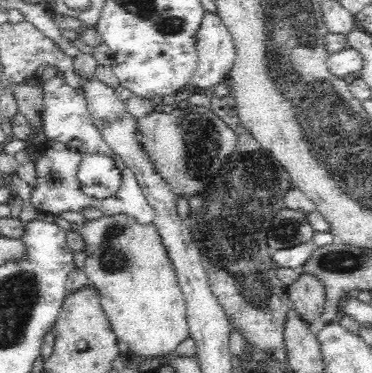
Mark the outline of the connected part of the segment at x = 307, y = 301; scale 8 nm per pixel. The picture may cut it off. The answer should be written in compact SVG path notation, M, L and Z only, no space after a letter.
M300 272L300 276L292 284L289 284L287 289L291 306L300 313L301 318L307 322L318 321L326 301L325 282L323 282L323 279L317 276L315 272Z

